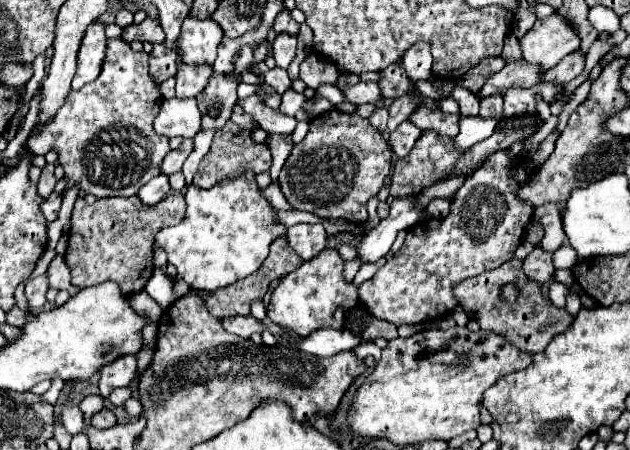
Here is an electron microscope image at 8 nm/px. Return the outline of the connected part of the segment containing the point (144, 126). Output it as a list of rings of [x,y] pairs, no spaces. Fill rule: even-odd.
[[[115,38],[107,42],[107,58],[99,78],[85,84],[81,90],[73,90],[59,108],[55,120],[49,122],[39,134],[33,134],[27,140],[27,146],[35,154],[47,154],[51,148],[59,152],[59,162],[65,168],[65,178],[69,180],[67,190],[79,184],[83,192],[95,194],[97,198],[135,196],[143,184],[161,174],[159,164],[163,162],[163,156],[171,152],[169,138],[159,136],[153,130],[153,120],[159,114],[161,102],[163,98],[159,86],[149,76],[149,56],[145,52],[133,52],[129,42]]]

